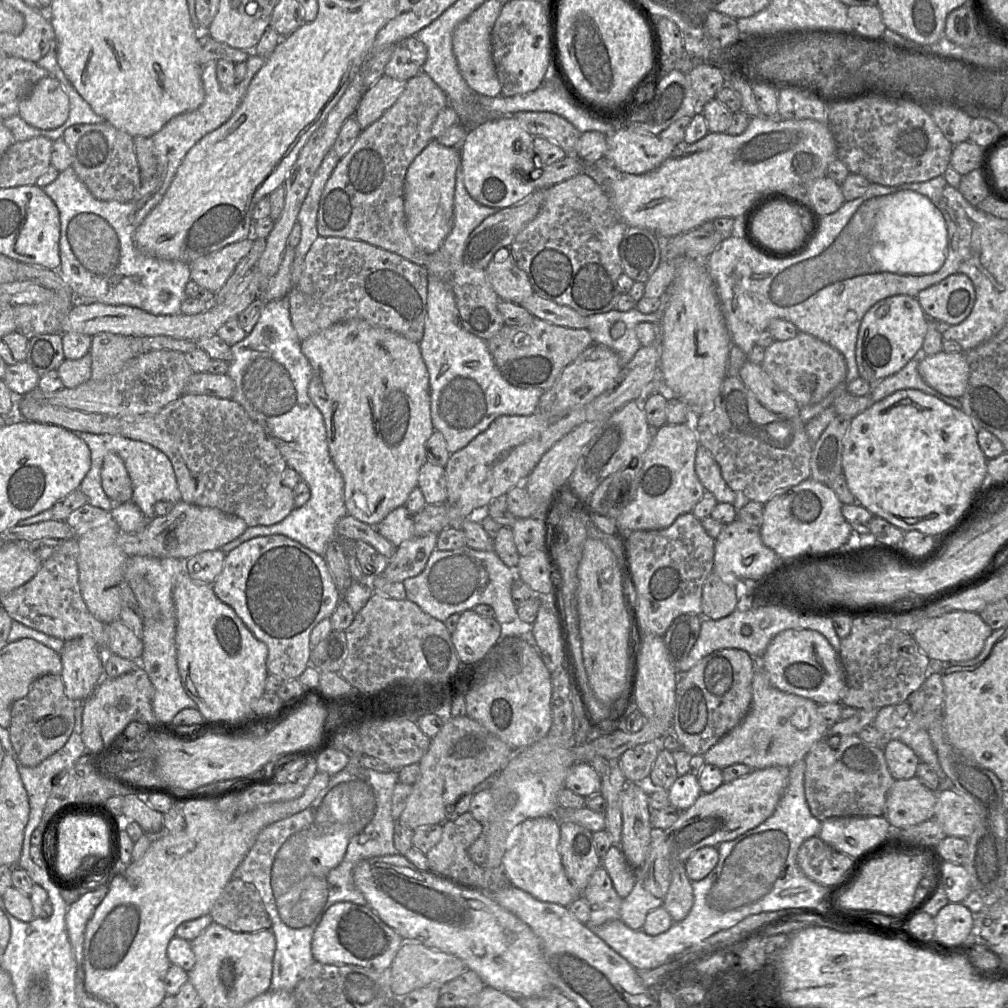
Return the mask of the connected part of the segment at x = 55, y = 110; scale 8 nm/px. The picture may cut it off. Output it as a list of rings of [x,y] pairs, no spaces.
[[[52,76],[38,81],[32,93],[21,101],[18,113],[29,125],[41,130],[61,127],[69,114],[69,95],[61,83]]]

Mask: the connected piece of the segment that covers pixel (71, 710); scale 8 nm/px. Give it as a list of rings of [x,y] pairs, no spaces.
[[[43,675],[32,682],[26,696],[11,706],[8,727],[10,741],[18,761],[35,767],[61,749],[69,739],[75,724],[75,703],[67,697],[61,675]]]

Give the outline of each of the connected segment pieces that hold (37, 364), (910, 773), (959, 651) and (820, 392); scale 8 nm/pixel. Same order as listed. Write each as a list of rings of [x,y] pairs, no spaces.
[[[62,333],[42,334],[29,337],[25,361],[39,374],[40,377],[48,371],[57,370],[65,359]]]
[[[889,738],[883,745],[888,769],[895,780],[917,776],[920,762],[915,752],[898,738]]]
[[[951,612],[928,620],[913,632],[912,637],[930,660],[956,662],[976,658],[992,632],[979,613]]]
[[[805,333],[788,340],[775,340],[765,349],[762,367],[774,382],[800,405],[822,401],[846,380],[847,365],[841,352],[819,338]]]

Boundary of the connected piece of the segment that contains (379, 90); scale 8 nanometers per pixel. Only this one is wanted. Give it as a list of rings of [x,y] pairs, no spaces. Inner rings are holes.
[[[383,75],[365,91],[355,113],[362,130],[377,121],[397,101],[406,82]]]

